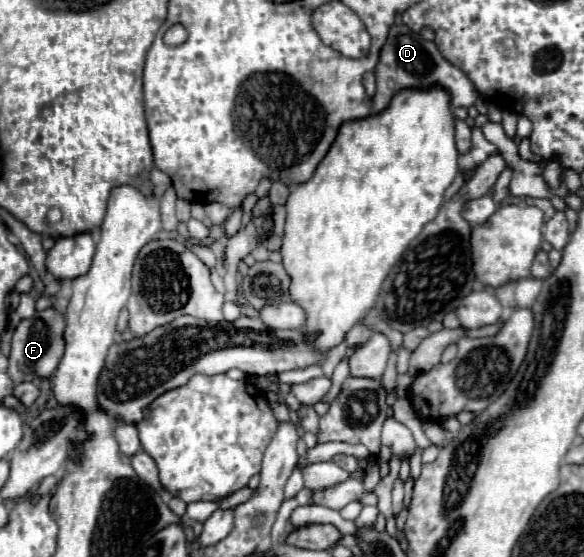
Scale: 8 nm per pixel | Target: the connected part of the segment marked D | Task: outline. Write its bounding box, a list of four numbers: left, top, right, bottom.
[373,25,477,113]

